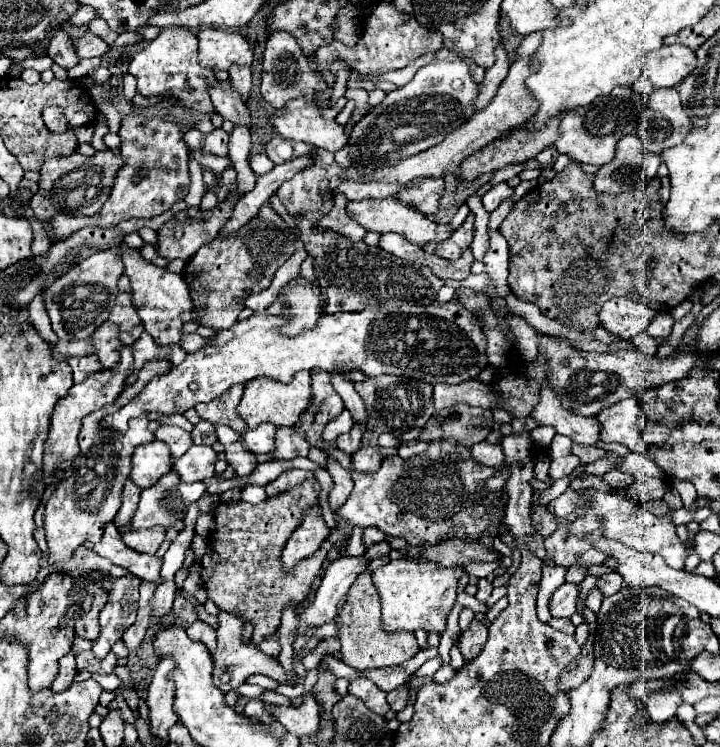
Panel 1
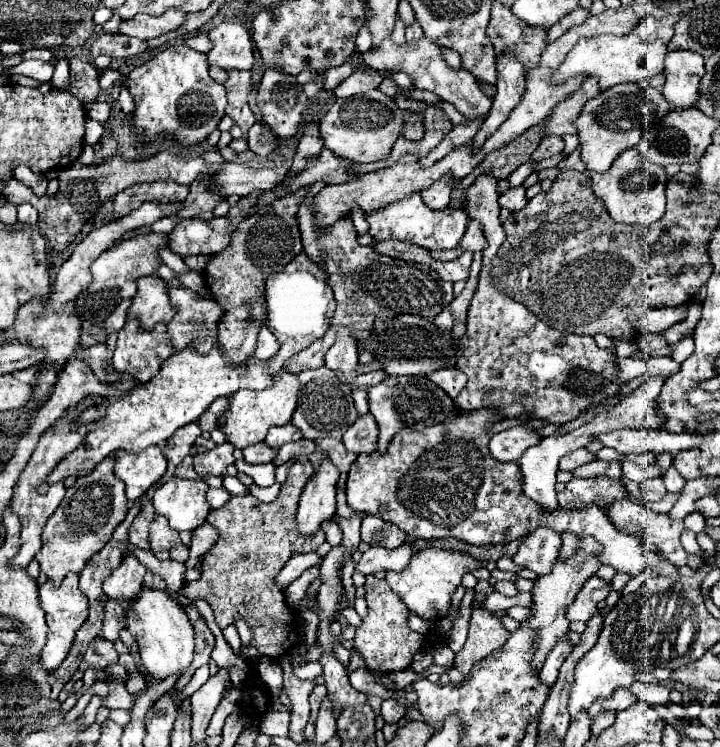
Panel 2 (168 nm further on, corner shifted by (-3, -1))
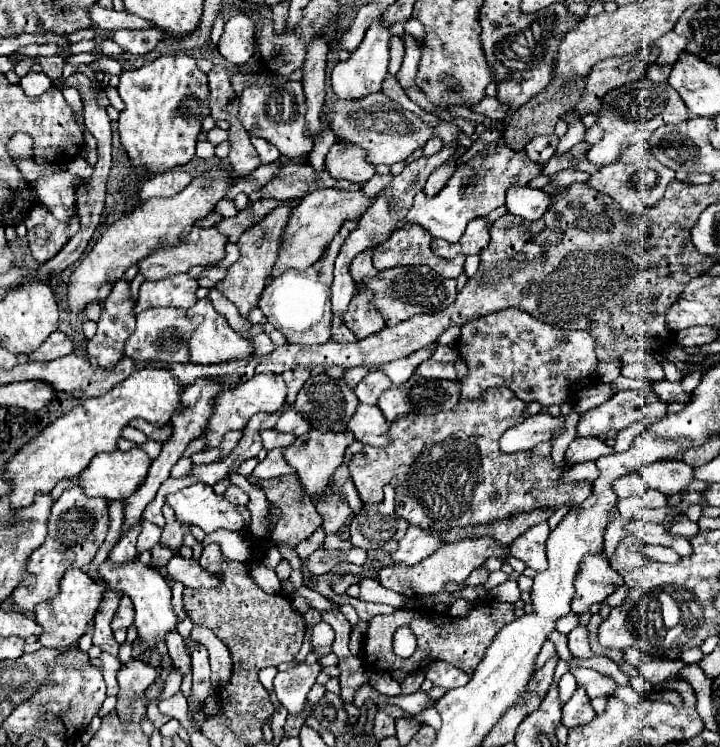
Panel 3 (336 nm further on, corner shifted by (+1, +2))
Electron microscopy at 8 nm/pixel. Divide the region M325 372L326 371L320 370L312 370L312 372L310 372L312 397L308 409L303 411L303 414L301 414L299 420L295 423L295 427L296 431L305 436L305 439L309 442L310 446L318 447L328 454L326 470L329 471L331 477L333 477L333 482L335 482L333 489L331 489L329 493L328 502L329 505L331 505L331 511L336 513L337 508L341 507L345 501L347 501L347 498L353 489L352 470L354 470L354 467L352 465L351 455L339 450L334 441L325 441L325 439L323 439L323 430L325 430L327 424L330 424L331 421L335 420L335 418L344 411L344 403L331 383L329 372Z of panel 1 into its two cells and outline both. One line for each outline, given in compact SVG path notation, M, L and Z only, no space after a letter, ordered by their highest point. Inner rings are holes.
M320 370L310 372L312 397L308 409L303 411L295 423L296 431L305 436L310 446L322 449L339 462L341 467L352 471L354 470L352 456L339 450L334 441L323 439L323 430L327 424L344 411L344 403L331 383L329 372L325 372Z
M328 456L328 463L326 464L326 470L329 471L331 477L333 477L333 489L331 489L328 502L331 511L337 512L337 508L341 507L347 498L349 497L354 483L352 481L352 471L348 468L343 468L333 457Z

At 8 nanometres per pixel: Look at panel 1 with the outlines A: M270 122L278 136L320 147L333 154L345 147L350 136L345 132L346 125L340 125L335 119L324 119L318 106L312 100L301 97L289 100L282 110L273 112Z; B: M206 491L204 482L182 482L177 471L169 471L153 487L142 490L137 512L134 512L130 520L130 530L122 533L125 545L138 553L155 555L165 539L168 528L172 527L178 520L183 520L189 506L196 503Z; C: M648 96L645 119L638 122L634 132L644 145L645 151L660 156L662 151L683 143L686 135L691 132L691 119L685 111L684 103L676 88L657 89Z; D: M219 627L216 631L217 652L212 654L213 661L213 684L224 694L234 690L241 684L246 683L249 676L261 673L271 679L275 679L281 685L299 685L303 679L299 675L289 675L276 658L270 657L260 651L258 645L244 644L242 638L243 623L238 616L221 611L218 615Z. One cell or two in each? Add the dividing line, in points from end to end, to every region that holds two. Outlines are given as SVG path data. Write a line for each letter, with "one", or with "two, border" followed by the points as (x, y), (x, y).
A: one
B: two, border (167, 528), (162, 525), (154, 525), (130, 530)
C: one
D: one

